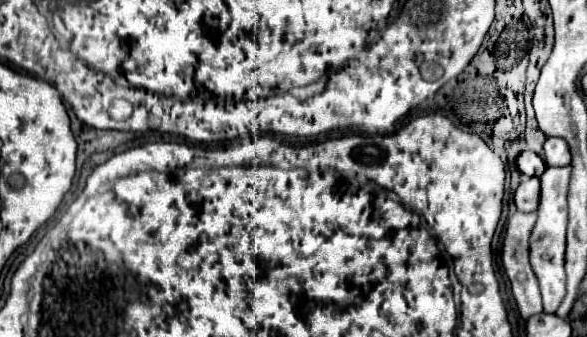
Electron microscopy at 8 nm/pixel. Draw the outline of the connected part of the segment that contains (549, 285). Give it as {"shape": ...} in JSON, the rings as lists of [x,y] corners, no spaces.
{"shape":[[[547,167],[541,179],[541,195],[539,195],[539,209],[537,221],[529,237],[529,259],[533,273],[539,281],[539,289],[543,295],[543,311],[555,313],[563,295],[565,295],[565,269],[563,269],[563,255],[565,255],[565,229],[567,229],[567,187],[569,187],[569,173],[571,167]]]}

